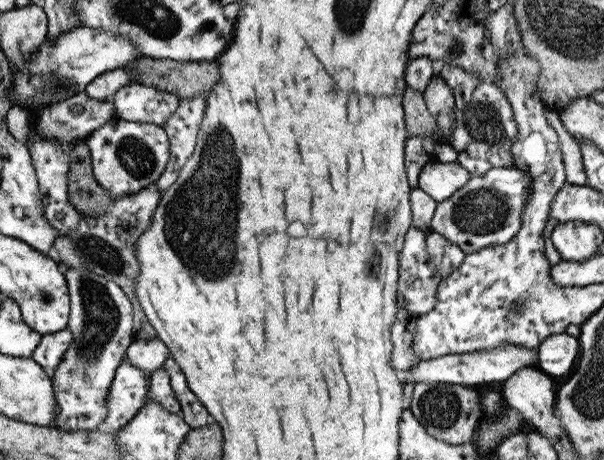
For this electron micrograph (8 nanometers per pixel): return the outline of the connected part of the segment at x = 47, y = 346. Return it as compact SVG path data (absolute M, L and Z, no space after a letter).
M66 328L60 332L45 334L31 357L45 370L53 371L62 362L64 353L72 342L73 334Z

